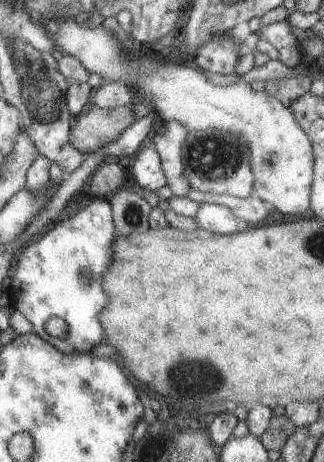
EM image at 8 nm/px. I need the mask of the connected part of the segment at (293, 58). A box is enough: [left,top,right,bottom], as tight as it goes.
[256,21,303,71]

